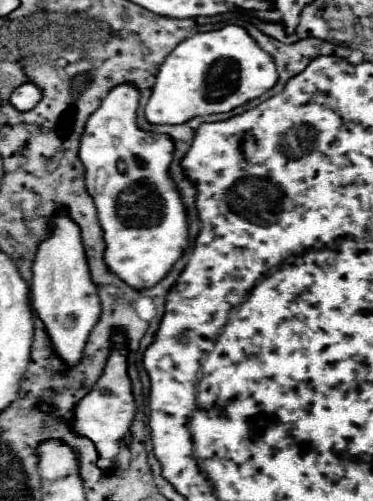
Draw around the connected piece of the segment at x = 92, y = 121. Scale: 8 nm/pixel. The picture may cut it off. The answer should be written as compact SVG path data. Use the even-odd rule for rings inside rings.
M123 83L111 89L109 95L101 101L99 109L89 117L85 125L79 157L85 165L87 189L95 199L99 221L105 231L103 235L107 243L105 263L127 285L135 289L145 289L157 285L169 273L175 261L183 255L185 247L189 245L189 225L187 225L187 209L181 201L181 193L169 173L175 143L169 135L155 137L151 131L143 131L137 125L137 107L139 107L139 89L133 83ZM119 159L123 159L127 165L123 175L119 175L117 169Z

